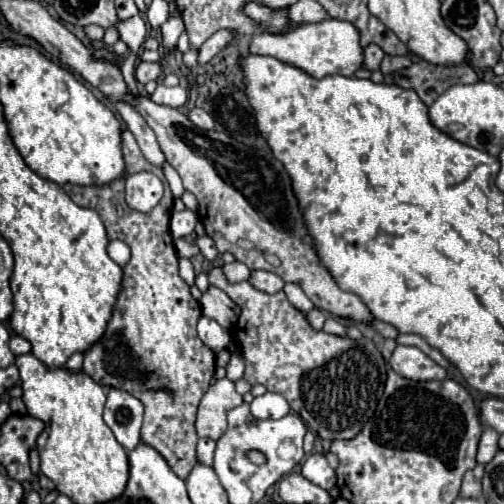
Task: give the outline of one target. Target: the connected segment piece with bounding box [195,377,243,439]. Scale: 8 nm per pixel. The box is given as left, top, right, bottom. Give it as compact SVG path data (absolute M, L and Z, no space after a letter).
M227 377L217 379L201 399L197 423L195 423L197 435L219 439L225 431L227 413L233 407L239 407L241 403L243 403L243 397L235 391L235 383L229 381Z

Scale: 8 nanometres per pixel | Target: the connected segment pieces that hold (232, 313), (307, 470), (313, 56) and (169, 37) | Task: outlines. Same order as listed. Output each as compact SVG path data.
M209 287L201 299L201 309L203 309L203 315L205 317L211 317L215 319L217 323L221 323L225 329L231 329L237 321L237 315L239 315L239 307L227 297L227 293L223 293L219 287Z
M323 453L309 455L301 465L301 473L311 483L315 483L315 485L319 485L323 489L331 489L335 485L335 471L329 467Z
M331 17L321 23L297 25L287 31L281 31L281 33L269 33L269 31L255 33L249 41L249 53L271 55L287 65L293 65L293 67L305 71L307 75L311 75L315 79L321 79L325 75L337 75L337 73L345 75L345 77L353 77L353 73L363 63L359 31L351 23L331 19Z
M171 15L160 27L162 35L162 45L165 51L172 50L183 33L183 19L179 15Z

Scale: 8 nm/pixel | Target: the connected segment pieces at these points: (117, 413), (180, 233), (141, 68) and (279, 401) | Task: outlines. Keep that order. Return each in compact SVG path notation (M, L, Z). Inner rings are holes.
M109 389L103 419L127 451L137 447L141 441L139 431L143 423L143 405L133 399L133 395L121 389Z
M191 209L185 211L173 211L171 215L171 235L173 237L189 237L195 231L197 225L197 213Z
M139 63L137 69L135 69L135 77L139 83L149 83L149 81L155 81L161 73L161 67L159 63Z
M265 393L261 397L255 397L251 403L251 413L257 419L281 419L285 415L289 415L291 407L287 403L287 399L279 393Z

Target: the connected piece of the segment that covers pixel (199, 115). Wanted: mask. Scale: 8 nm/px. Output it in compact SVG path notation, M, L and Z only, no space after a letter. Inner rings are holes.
M195 107L193 111L189 111L189 119L191 119L197 127L201 127L203 131L209 131L209 129L213 129L213 127L215 127L213 117L211 117L207 111L199 109L199 107Z

